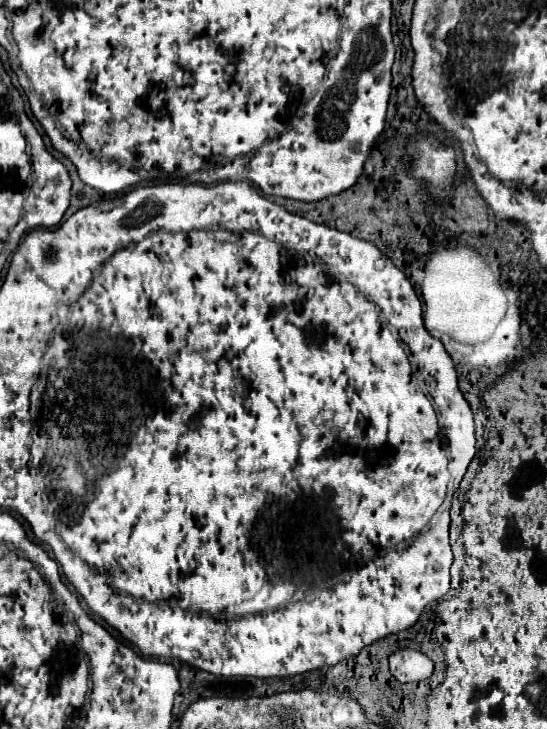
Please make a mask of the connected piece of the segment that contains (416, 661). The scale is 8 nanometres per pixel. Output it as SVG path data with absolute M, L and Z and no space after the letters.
M398 650L390 656L390 672L398 682L422 682L432 676L432 660L418 650Z

